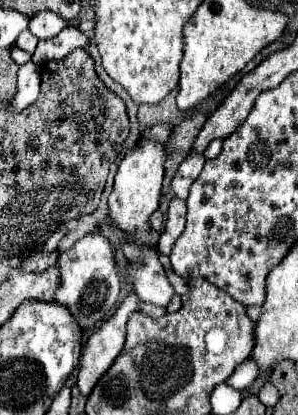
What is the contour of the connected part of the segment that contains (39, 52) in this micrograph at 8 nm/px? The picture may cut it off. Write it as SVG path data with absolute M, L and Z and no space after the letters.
M67 26L65 30L61 30L55 38L51 40L43 40L37 44L37 50L33 54L33 62L41 64L41 62L51 62L51 60L59 60L65 58L69 52L73 52L77 46L85 48L89 46L89 40L73 26Z

